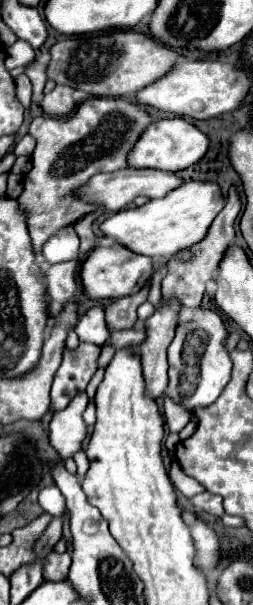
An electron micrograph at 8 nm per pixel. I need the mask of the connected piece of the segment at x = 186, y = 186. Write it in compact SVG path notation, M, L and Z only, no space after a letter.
M184 182L180 188L174 188L164 198L148 200L146 204L130 210L120 210L104 220L102 232L104 236L112 238L116 244L126 246L128 250L148 256L148 258L162 258L172 256L180 248L194 246L200 242L216 214L224 208L224 196L214 182Z

